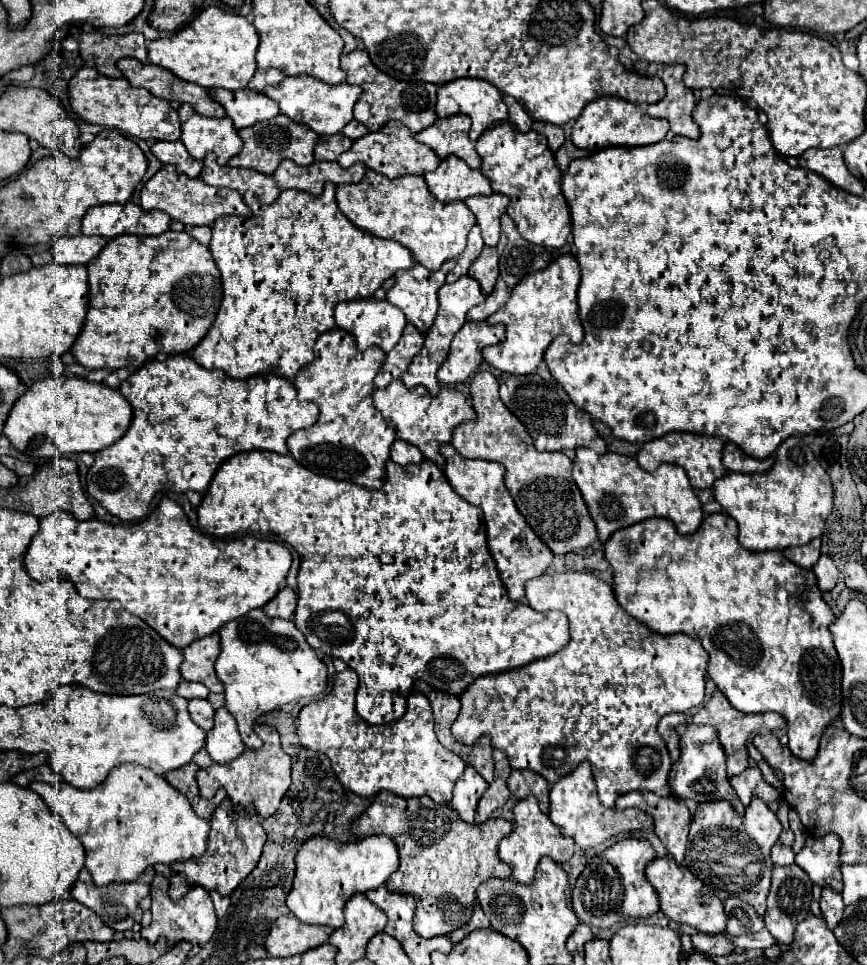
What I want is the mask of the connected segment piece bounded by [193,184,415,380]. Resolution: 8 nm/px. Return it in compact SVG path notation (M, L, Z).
M325 184L321 196L285 190L269 206L247 192L245 202L253 212L251 218L219 216L213 224L209 250L223 278L223 304L209 336L193 350L193 360L203 368L219 368L237 380L263 372L293 380L295 374L313 360L315 340L335 326L333 308L339 302L371 298L387 278L397 270L411 268L415 262L403 244L355 228L335 202L335 184Z

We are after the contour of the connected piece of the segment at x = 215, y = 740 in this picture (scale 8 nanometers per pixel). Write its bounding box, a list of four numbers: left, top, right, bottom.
[205,708,245,764]

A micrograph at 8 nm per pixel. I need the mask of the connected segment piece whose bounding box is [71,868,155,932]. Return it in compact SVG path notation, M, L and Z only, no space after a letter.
M147 868L135 882L117 882L117 884L107 884L107 886L95 886L89 872L81 870L77 882L71 888L71 896L77 902L91 908L93 912L97 912L97 916L101 916L101 920L105 920L105 924L109 924L109 928L123 932L133 926L133 914L135 914L141 898L145 898L149 894L149 886L151 886L153 876L155 876L155 870Z

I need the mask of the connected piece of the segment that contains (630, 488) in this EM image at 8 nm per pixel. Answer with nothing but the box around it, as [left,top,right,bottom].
[573,448,703,544]

